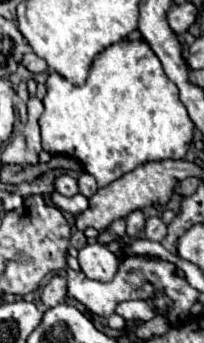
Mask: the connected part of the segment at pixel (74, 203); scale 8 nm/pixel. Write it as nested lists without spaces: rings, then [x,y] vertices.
[[[53,192],[53,194],[51,194],[51,202],[53,202],[59,210],[71,212],[73,216],[79,214],[79,212],[83,212],[83,210],[87,208],[87,198],[85,198],[83,194],[77,194],[77,196],[73,196],[73,198],[67,198],[67,196],[59,194],[59,192]]]

